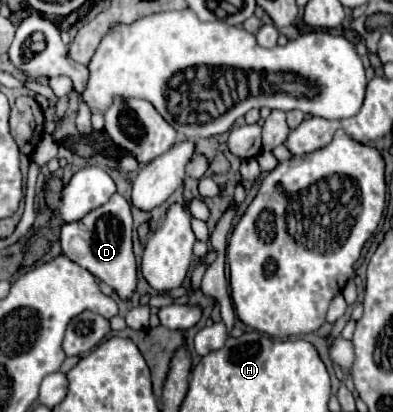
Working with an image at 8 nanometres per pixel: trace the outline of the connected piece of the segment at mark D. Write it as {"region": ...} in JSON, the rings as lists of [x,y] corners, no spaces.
{"region":[[[113,194],[105,206],[89,212],[79,224],[65,224],[65,228],[61,228],[61,250],[69,260],[109,284],[121,298],[131,298],[137,286],[137,264],[131,248],[131,228],[131,204],[121,194]]]}

